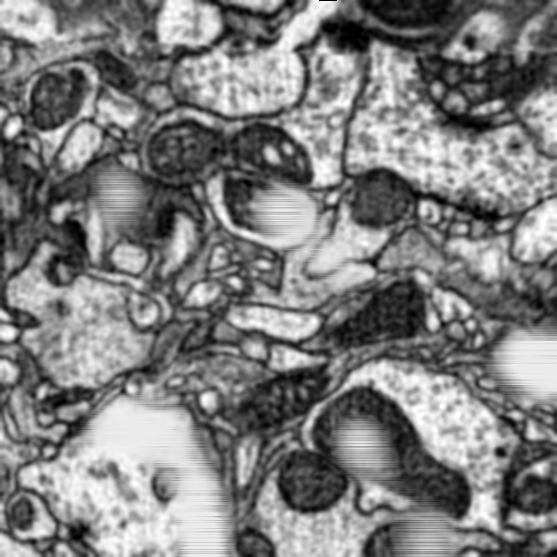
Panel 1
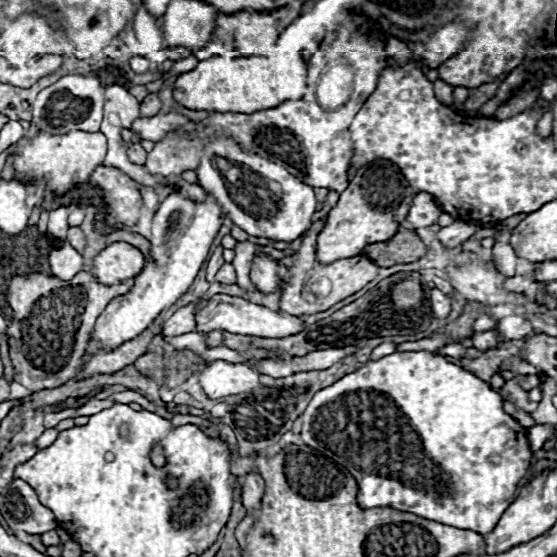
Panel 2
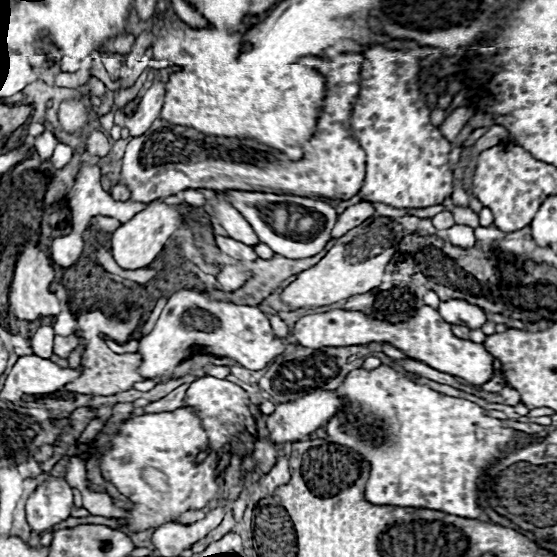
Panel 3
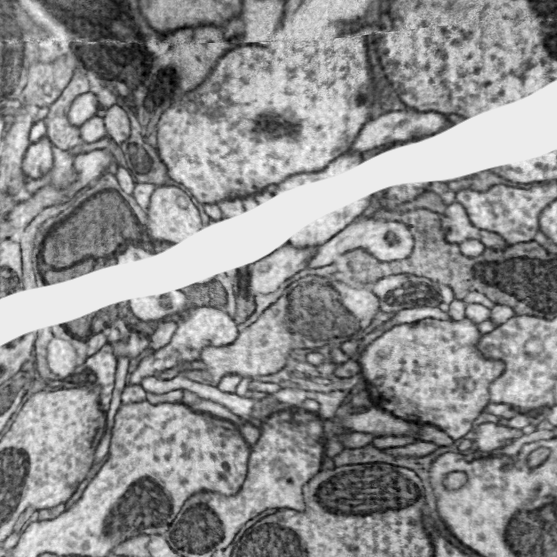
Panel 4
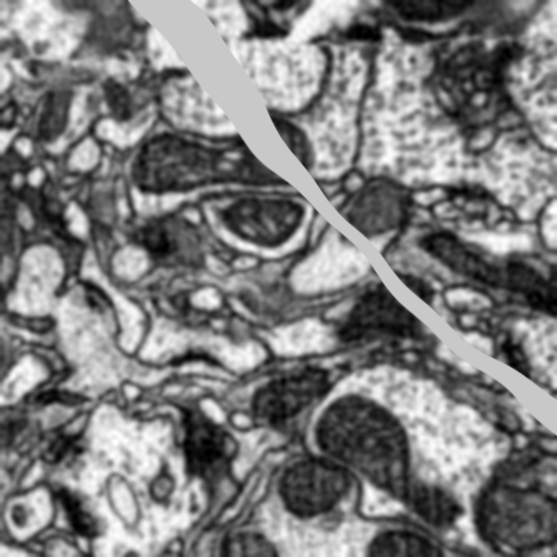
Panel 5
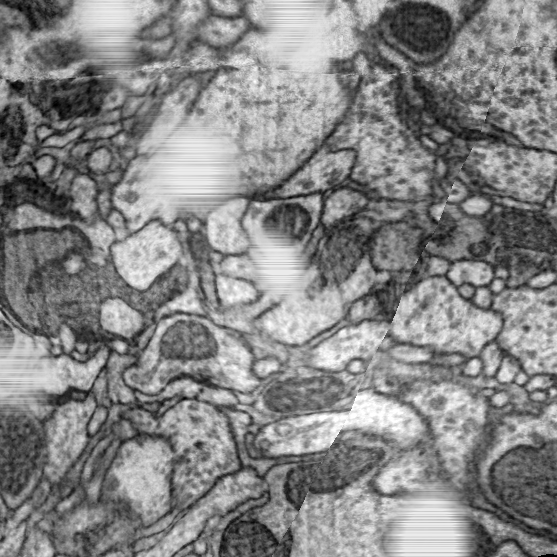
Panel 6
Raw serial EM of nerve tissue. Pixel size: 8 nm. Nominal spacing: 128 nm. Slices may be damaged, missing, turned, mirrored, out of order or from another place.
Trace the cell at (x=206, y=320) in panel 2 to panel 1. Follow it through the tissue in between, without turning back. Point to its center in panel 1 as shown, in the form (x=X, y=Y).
(x=285, y=326)

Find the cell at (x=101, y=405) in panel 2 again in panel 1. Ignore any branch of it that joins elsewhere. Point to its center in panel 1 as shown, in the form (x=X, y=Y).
(x=70, y=412)

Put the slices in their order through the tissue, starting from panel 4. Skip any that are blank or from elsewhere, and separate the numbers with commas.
4, 6, 3, 5, 1, 2

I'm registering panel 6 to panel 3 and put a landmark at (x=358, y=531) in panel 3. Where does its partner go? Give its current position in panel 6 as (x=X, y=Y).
(x=354, y=523)

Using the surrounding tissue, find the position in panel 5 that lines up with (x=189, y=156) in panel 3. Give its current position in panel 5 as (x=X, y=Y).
(x=186, y=177)

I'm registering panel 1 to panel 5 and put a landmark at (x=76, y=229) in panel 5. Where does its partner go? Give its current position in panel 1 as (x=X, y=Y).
(x=86, y=219)

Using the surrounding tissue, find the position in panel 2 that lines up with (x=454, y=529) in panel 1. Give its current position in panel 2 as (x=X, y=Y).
(x=454, y=533)

